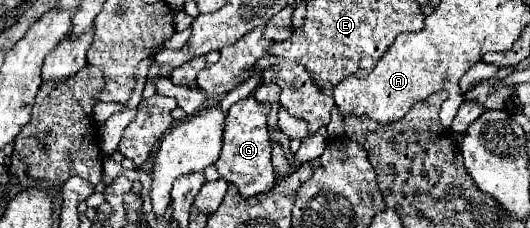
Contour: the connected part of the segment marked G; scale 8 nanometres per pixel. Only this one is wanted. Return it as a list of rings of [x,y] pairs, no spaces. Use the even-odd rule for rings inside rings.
[[[253,96],[235,102],[227,114],[227,126],[223,134],[223,150],[219,160],[215,162],[221,178],[229,180],[237,186],[241,196],[251,198],[261,192],[269,192],[275,182],[275,174],[271,168],[271,140],[267,132],[267,114],[271,106],[257,102]]]

